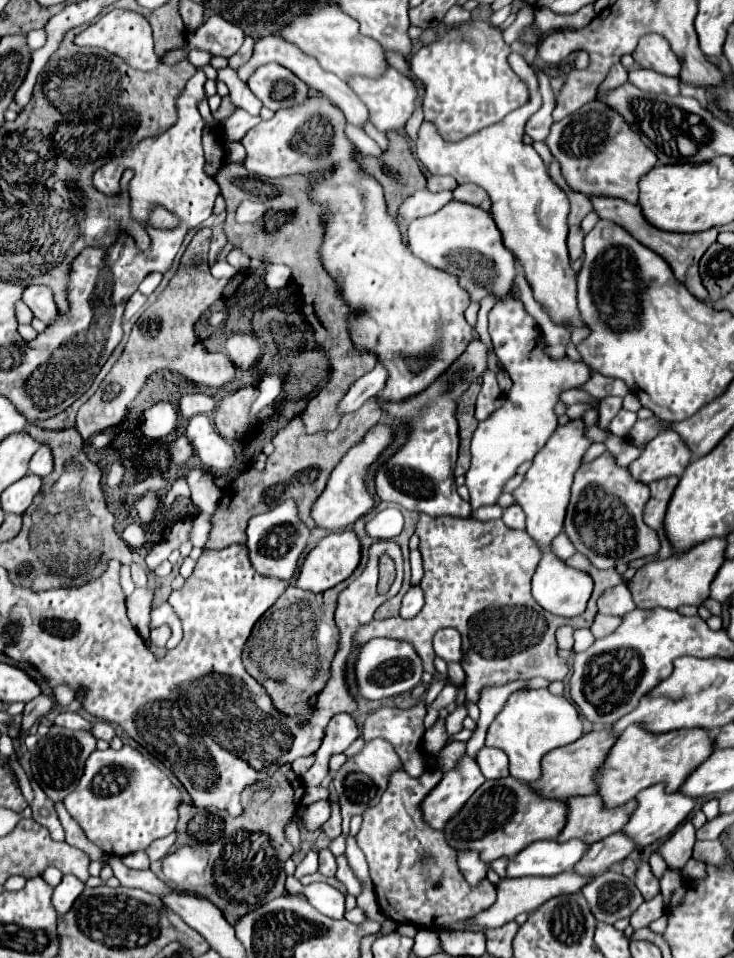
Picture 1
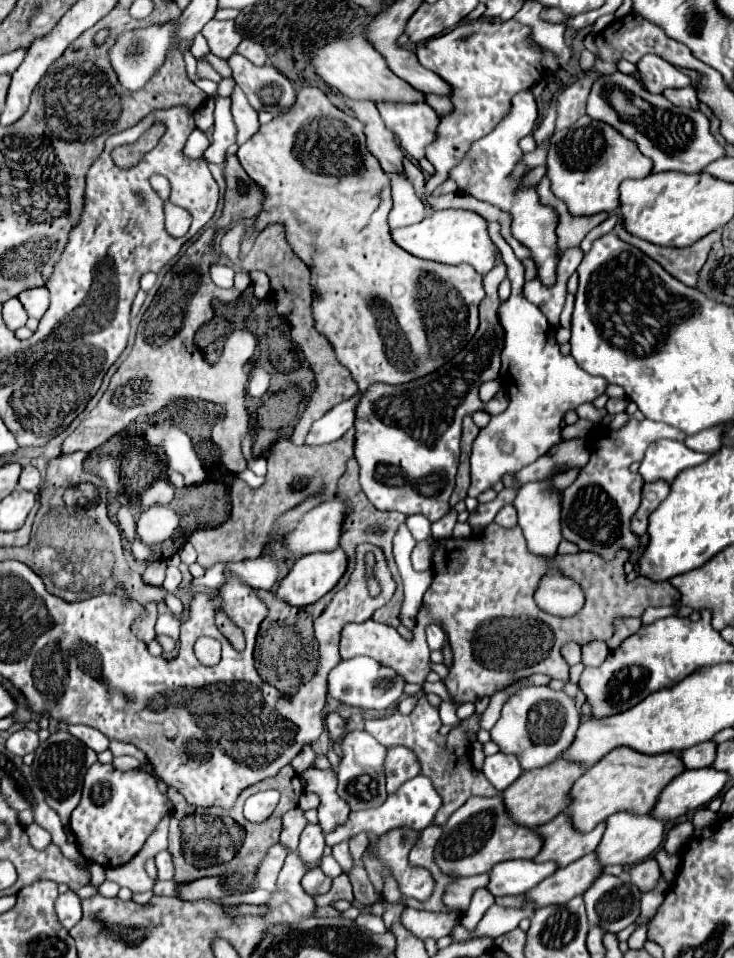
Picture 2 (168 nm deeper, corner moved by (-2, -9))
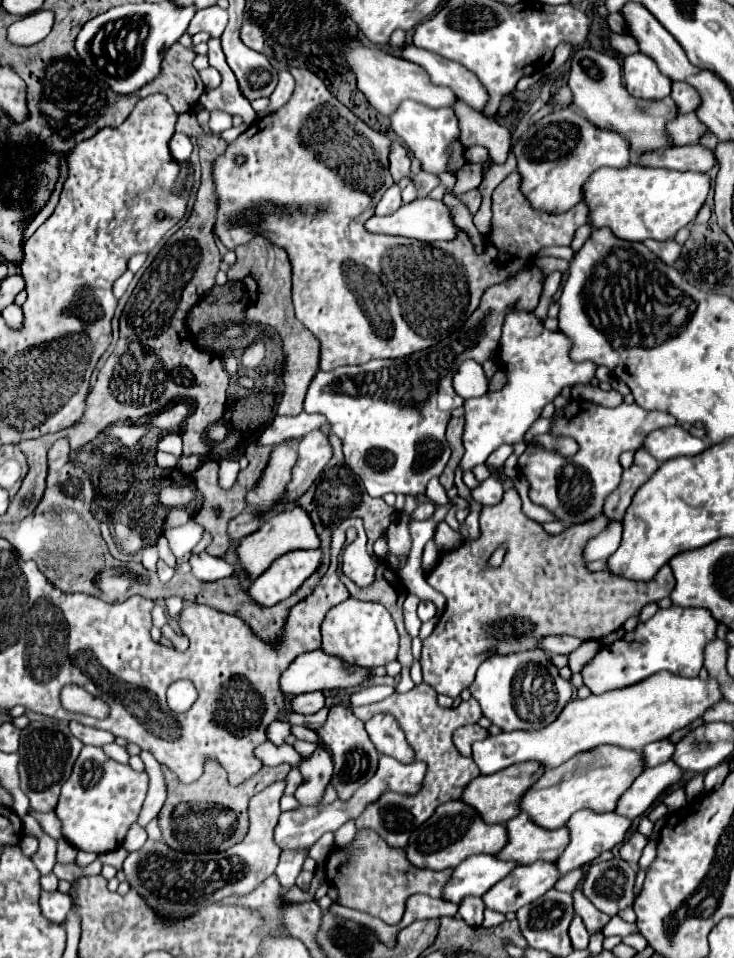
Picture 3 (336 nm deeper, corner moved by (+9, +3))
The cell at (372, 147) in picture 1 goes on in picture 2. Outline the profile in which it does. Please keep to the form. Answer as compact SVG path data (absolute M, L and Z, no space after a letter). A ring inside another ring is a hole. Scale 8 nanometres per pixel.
M393 174L387 176L391 180L391 192L393 192L393 210L389 214L389 226L403 228L421 222L427 216L427 208L415 196L413 186L403 176L393 176Z

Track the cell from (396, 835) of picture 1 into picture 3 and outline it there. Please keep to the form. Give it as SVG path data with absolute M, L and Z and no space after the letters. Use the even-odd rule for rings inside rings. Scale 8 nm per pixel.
M390 714L372 716L366 722L366 732L370 734L370 740L374 742L380 754L390 754L406 764L414 762L414 752L408 746L400 724Z

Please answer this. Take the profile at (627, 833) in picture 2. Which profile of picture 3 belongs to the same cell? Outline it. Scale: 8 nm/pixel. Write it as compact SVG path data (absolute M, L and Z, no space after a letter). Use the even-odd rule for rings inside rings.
M580 810L576 812L568 822L566 828L570 832L570 842L566 846L566 850L556 858L556 868L560 872L560 876L568 874L570 870L576 870L588 862L592 862L596 856L602 854L602 850L612 850L616 844L624 842L626 832L630 830L632 820L618 816L616 812L604 812L604 814L596 814L592 810Z

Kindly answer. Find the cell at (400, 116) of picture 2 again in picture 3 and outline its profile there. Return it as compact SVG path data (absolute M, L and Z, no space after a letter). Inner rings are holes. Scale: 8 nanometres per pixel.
M406 100L390 116L392 130L402 138L402 142L412 150L412 154L422 162L422 170L430 174L442 174L442 172L452 172L448 170L448 158L450 158L450 144L460 138L460 128L458 128L458 118L452 108L424 108L418 102Z

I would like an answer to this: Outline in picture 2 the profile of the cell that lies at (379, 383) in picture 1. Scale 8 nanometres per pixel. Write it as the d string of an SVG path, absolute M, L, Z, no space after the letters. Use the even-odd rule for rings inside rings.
M357 392L353 398L337 404L323 418L319 418L313 424L313 428L311 428L305 444L315 446L315 444L329 444L333 440L339 440L355 424L357 400L361 400L361 392Z

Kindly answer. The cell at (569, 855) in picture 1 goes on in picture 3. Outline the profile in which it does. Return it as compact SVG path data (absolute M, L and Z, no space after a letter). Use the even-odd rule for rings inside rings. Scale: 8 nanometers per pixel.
M488 854L470 856L452 870L450 880L442 888L442 900L460 904L466 896L484 896L484 892L500 882L514 866L516 864L502 862Z

